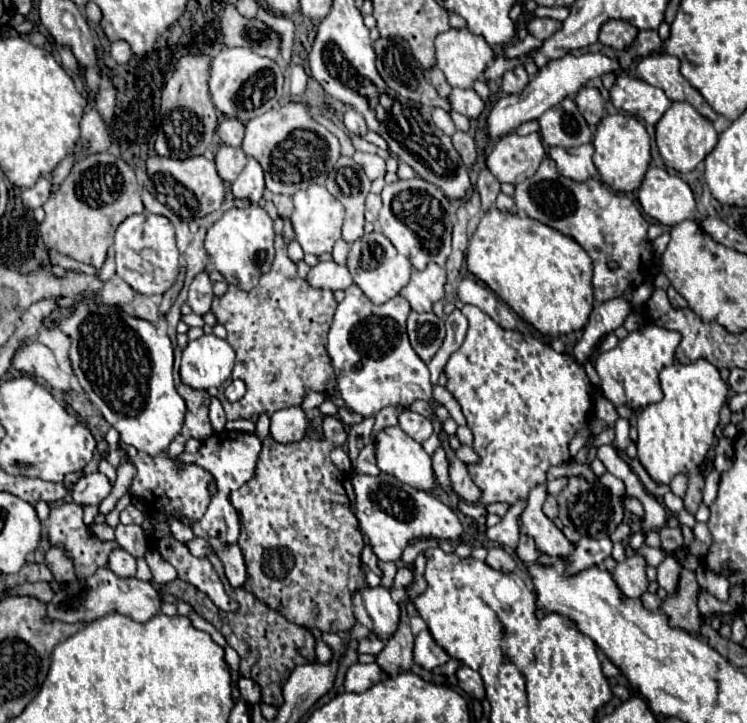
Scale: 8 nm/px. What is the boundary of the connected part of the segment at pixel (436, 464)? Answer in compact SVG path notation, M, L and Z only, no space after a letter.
M443 447L437 449L435 455L433 455L433 471L435 471L435 477L437 477L439 485L441 485L445 491L451 491L449 475L447 475L447 457L445 457Z

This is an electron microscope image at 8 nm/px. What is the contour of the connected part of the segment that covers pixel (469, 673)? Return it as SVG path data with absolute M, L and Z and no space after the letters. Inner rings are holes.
M461 665L457 669L457 679L459 679L459 687L471 695L471 697L477 697L477 699L483 699L485 697L485 687L483 687L483 679L477 671L473 671L471 667L467 665Z

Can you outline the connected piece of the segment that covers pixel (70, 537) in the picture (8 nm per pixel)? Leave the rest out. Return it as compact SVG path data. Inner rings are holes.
M61 503L57 507L53 505L51 507L51 513L49 513L49 517L47 517L47 521L43 525L49 531L51 545L57 545L57 543L63 543L65 545L69 557L75 561L75 573L77 573L79 579L93 575L99 567L105 567L107 565L107 559L109 559L109 553L115 547L119 547L115 541L101 543L97 537L93 537L91 531L87 531L87 527L83 523L83 511L79 509L77 503Z

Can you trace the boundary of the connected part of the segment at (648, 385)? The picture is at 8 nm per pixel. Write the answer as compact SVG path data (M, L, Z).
M647 325L629 333L625 339L617 343L615 349L601 353L595 361L595 369L601 377L603 395L615 407L627 405L631 409L641 409L651 403L659 403L663 393L661 393L657 375L663 367L675 361L675 349L679 341L681 341L681 335L677 331L669 331L657 325Z

